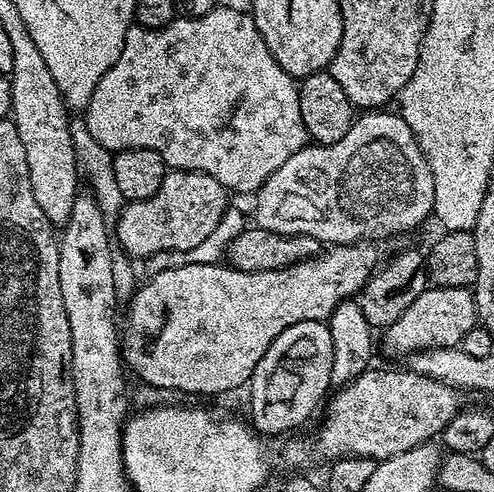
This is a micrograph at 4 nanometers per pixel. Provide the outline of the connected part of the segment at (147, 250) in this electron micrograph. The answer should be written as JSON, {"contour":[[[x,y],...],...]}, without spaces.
{"contour":[[[173,169],[163,179],[158,192],[145,201],[129,201],[114,221],[114,237],[129,258],[147,259],[158,252],[190,251],[202,243],[218,225],[230,205],[229,190],[218,179],[189,169]]]}

